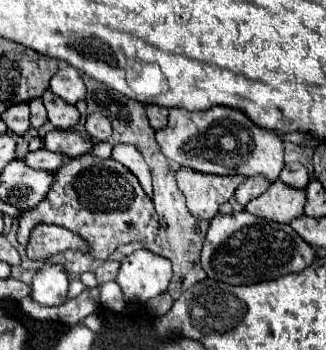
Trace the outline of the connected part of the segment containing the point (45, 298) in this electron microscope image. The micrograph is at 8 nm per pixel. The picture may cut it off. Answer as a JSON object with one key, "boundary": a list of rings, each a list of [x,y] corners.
{"boundary":[[[44,264],[32,278],[30,296],[42,306],[60,306],[68,296],[66,270],[54,264]]]}

